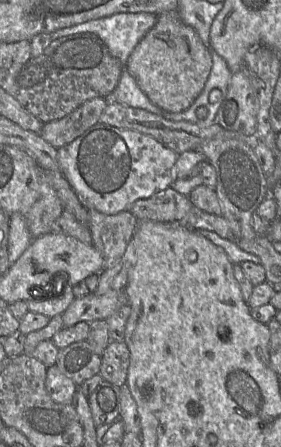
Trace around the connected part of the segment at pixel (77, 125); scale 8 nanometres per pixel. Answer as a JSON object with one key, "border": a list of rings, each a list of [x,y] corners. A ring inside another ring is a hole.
{"border":[[[106,98],[90,99],[65,117],[45,123],[39,135],[57,149],[64,147],[96,125],[107,105]]]}

